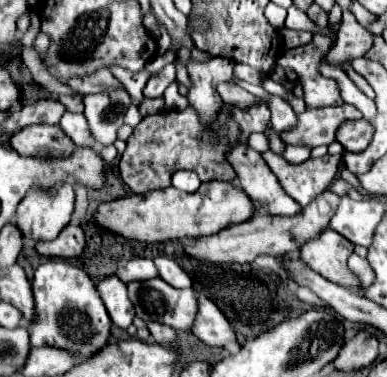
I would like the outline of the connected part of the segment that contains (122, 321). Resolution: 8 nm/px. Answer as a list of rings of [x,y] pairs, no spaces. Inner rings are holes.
[[[109,276],[101,284],[97,284],[97,290],[113,324],[119,328],[129,328],[135,318],[135,308],[127,296],[127,284],[121,282],[117,276]]]

